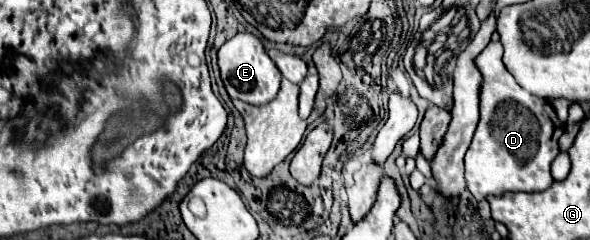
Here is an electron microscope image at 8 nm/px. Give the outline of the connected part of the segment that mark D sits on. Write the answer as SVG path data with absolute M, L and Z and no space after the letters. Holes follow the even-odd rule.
M491 41L475 59L483 75L481 83L481 121L475 137L465 153L465 181L471 195L481 201L487 195L501 195L505 191L545 191L553 179L549 173L551 161L559 155L559 137L563 123L553 115L553 107L529 95L501 61L501 41ZM553 121L555 121L555 155L553 155Z

